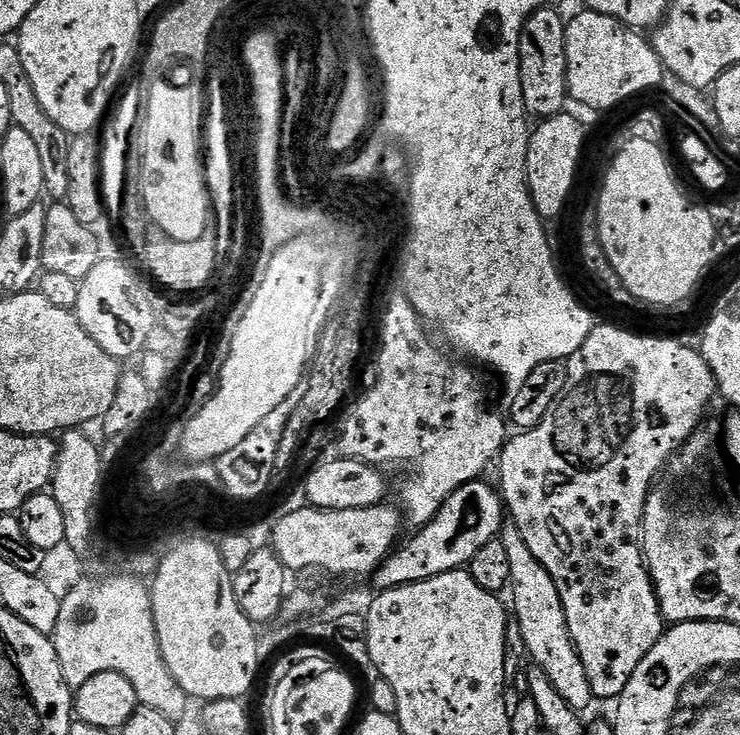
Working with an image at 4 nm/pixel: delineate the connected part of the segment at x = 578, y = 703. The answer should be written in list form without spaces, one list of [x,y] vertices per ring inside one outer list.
[[[515,526],[505,527],[502,539],[510,562],[510,608],[514,613],[515,627],[516,624],[520,627],[520,640],[524,643],[525,650],[532,655],[531,663],[545,672],[554,690],[565,699],[573,711],[577,714],[583,713],[583,708],[594,704],[594,697],[590,682],[586,678],[586,666],[582,666],[582,658],[572,645],[568,633],[558,586],[554,586],[554,578],[550,578],[546,566],[542,566],[542,562],[538,562],[538,558],[530,554],[530,546],[522,542],[522,534]]]

